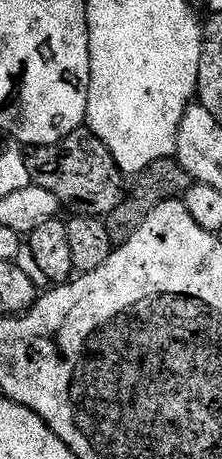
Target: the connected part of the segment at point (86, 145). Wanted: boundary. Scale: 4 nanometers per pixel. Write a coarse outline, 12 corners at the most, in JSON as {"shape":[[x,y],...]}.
{"shape":[[88,128],[26,150],[33,185],[101,219],[128,193]]}

